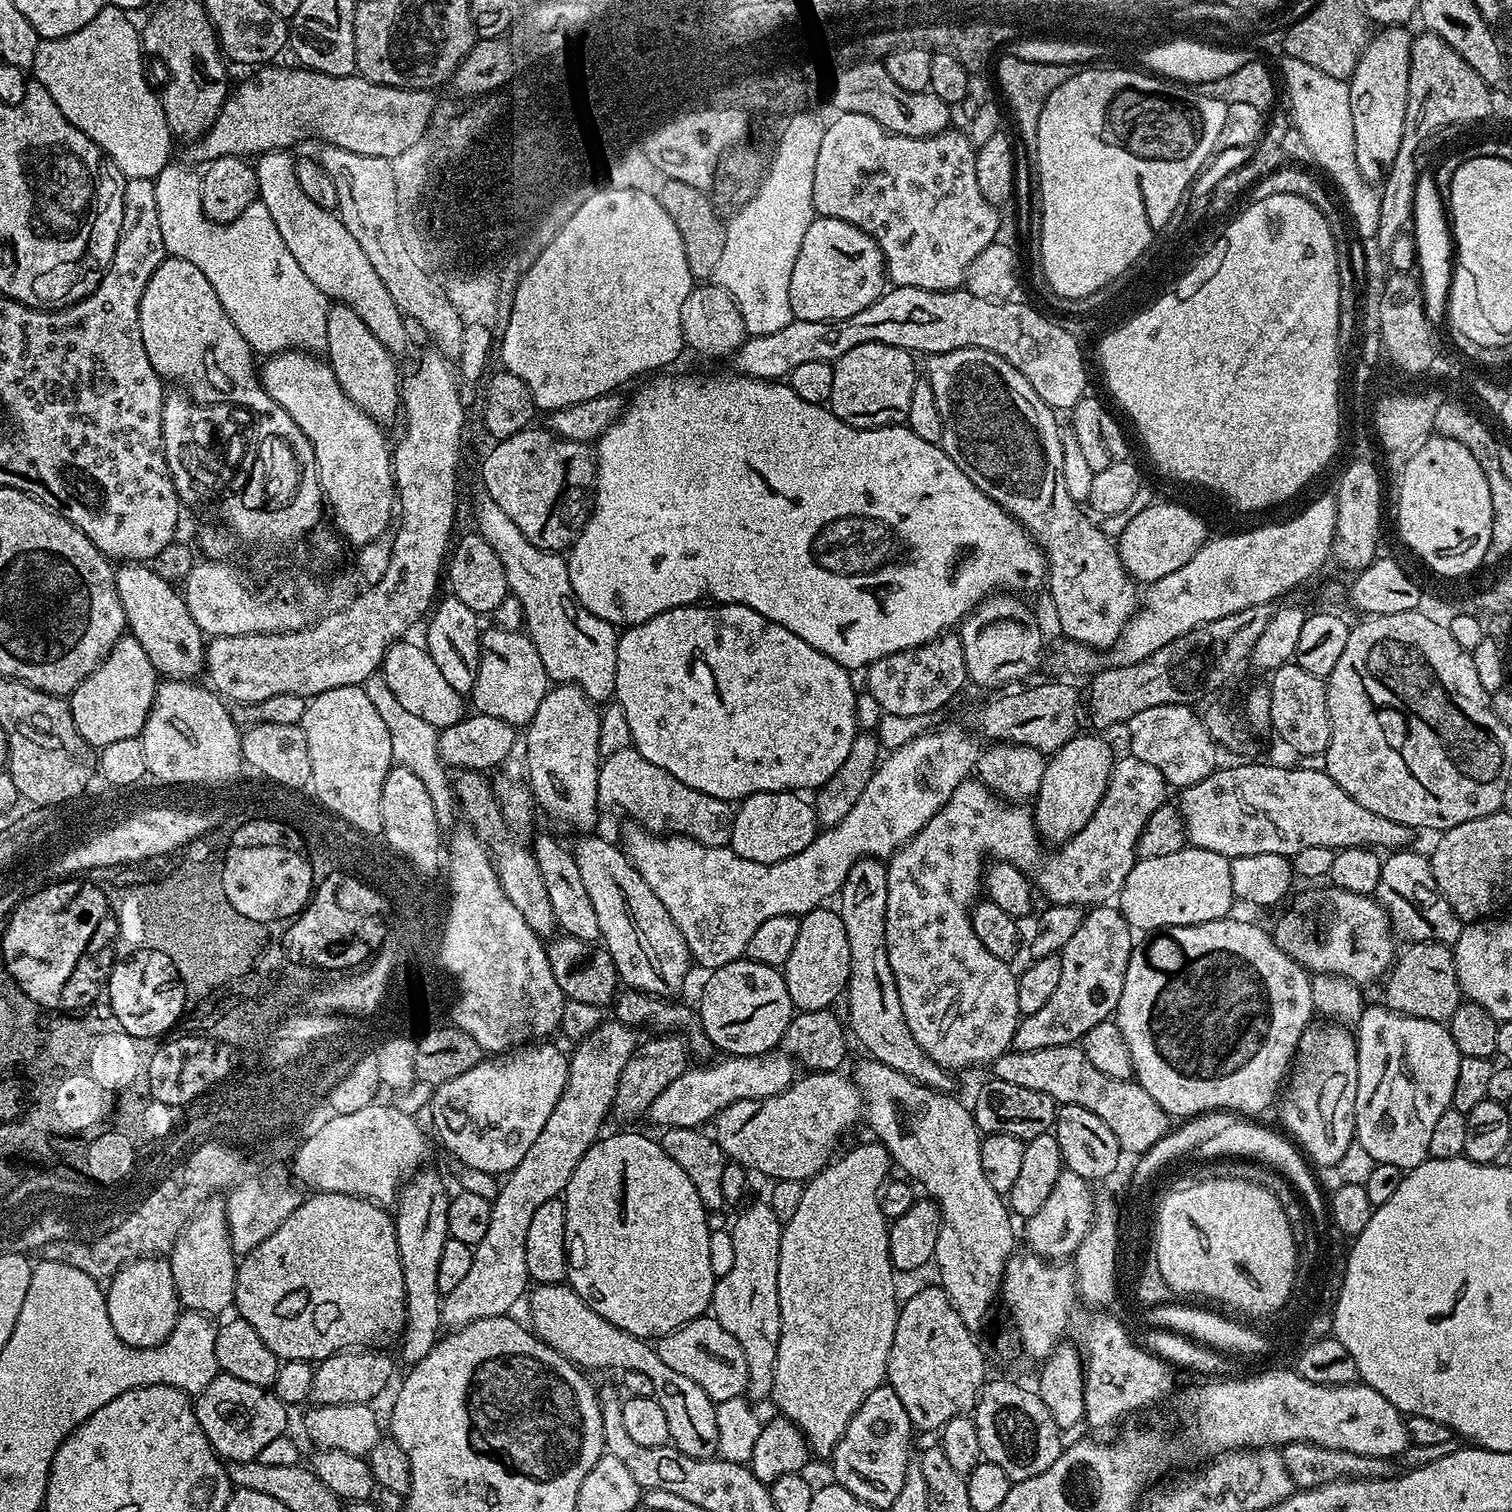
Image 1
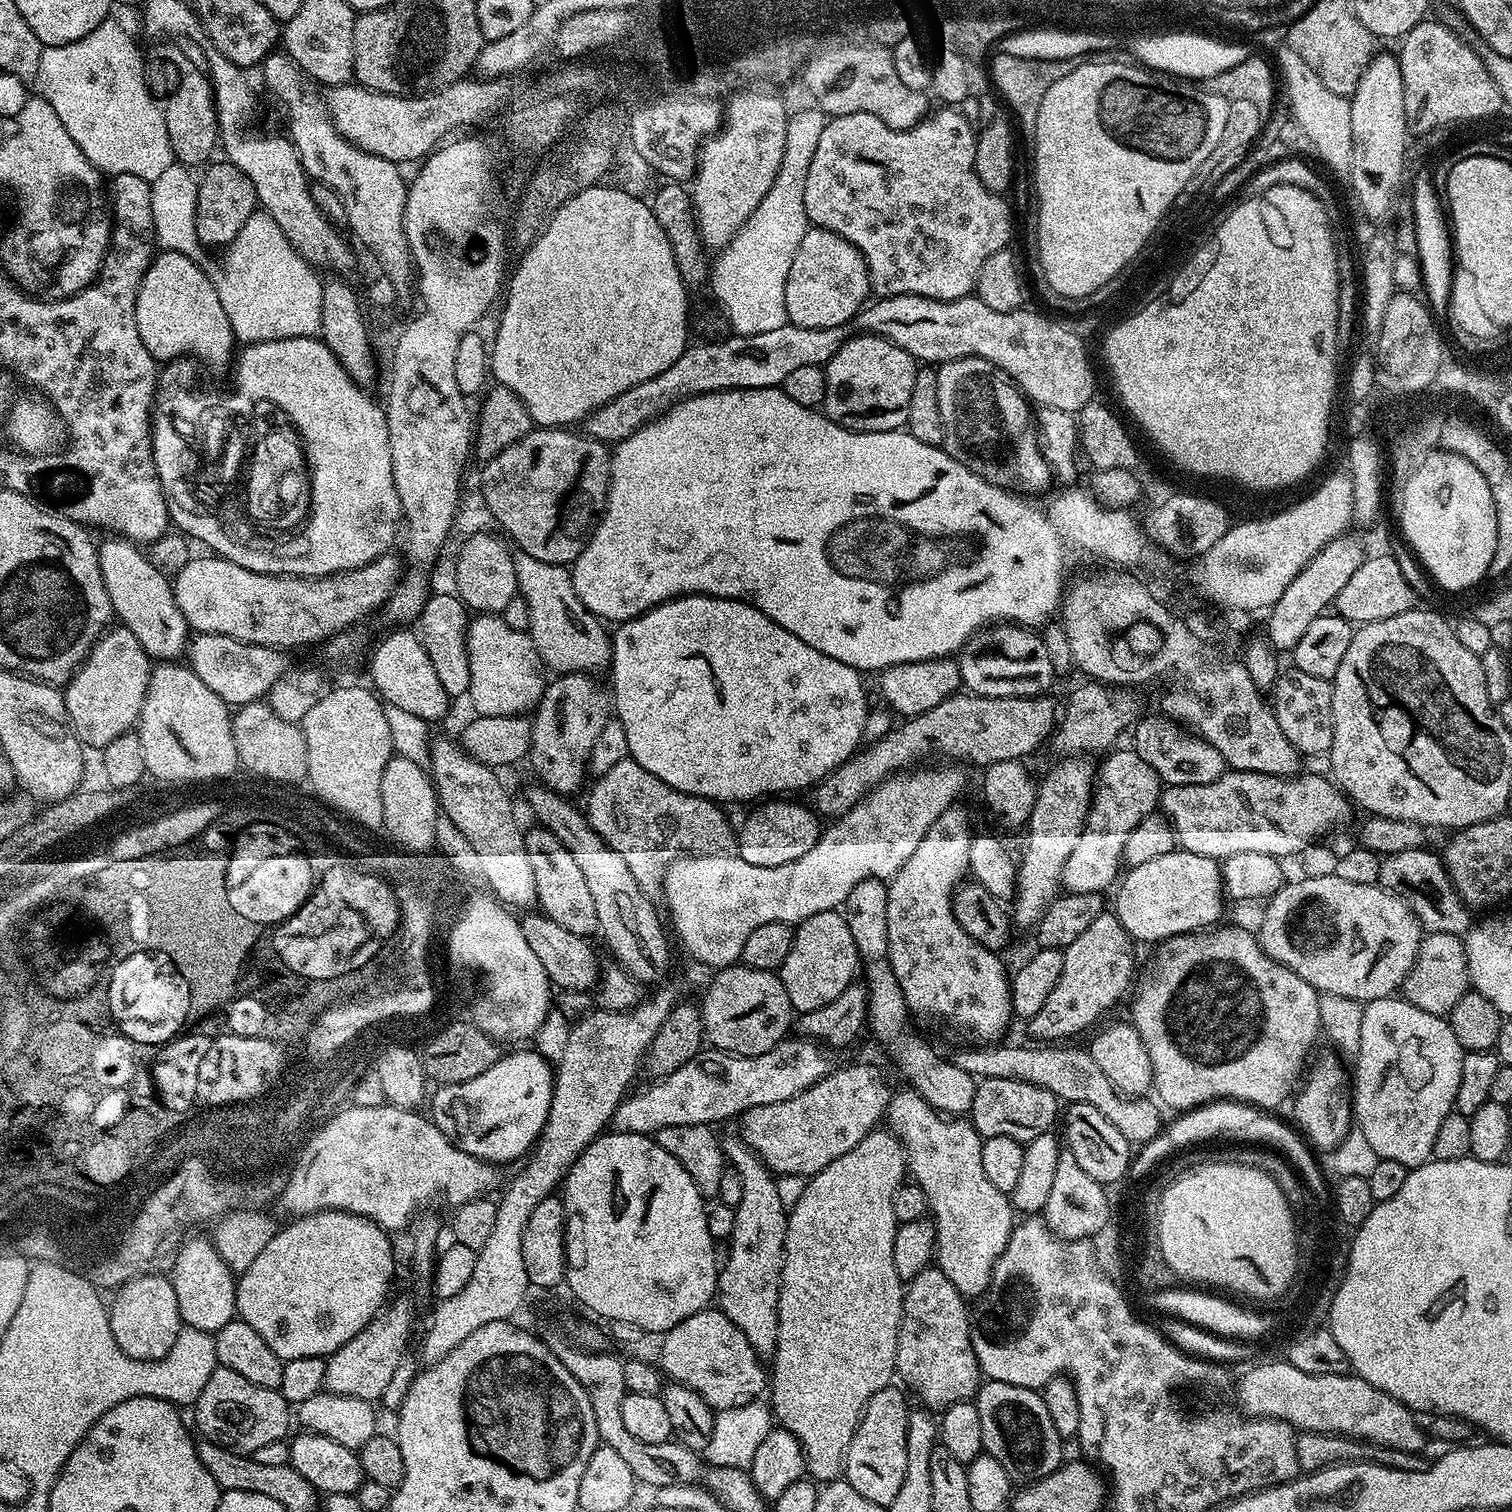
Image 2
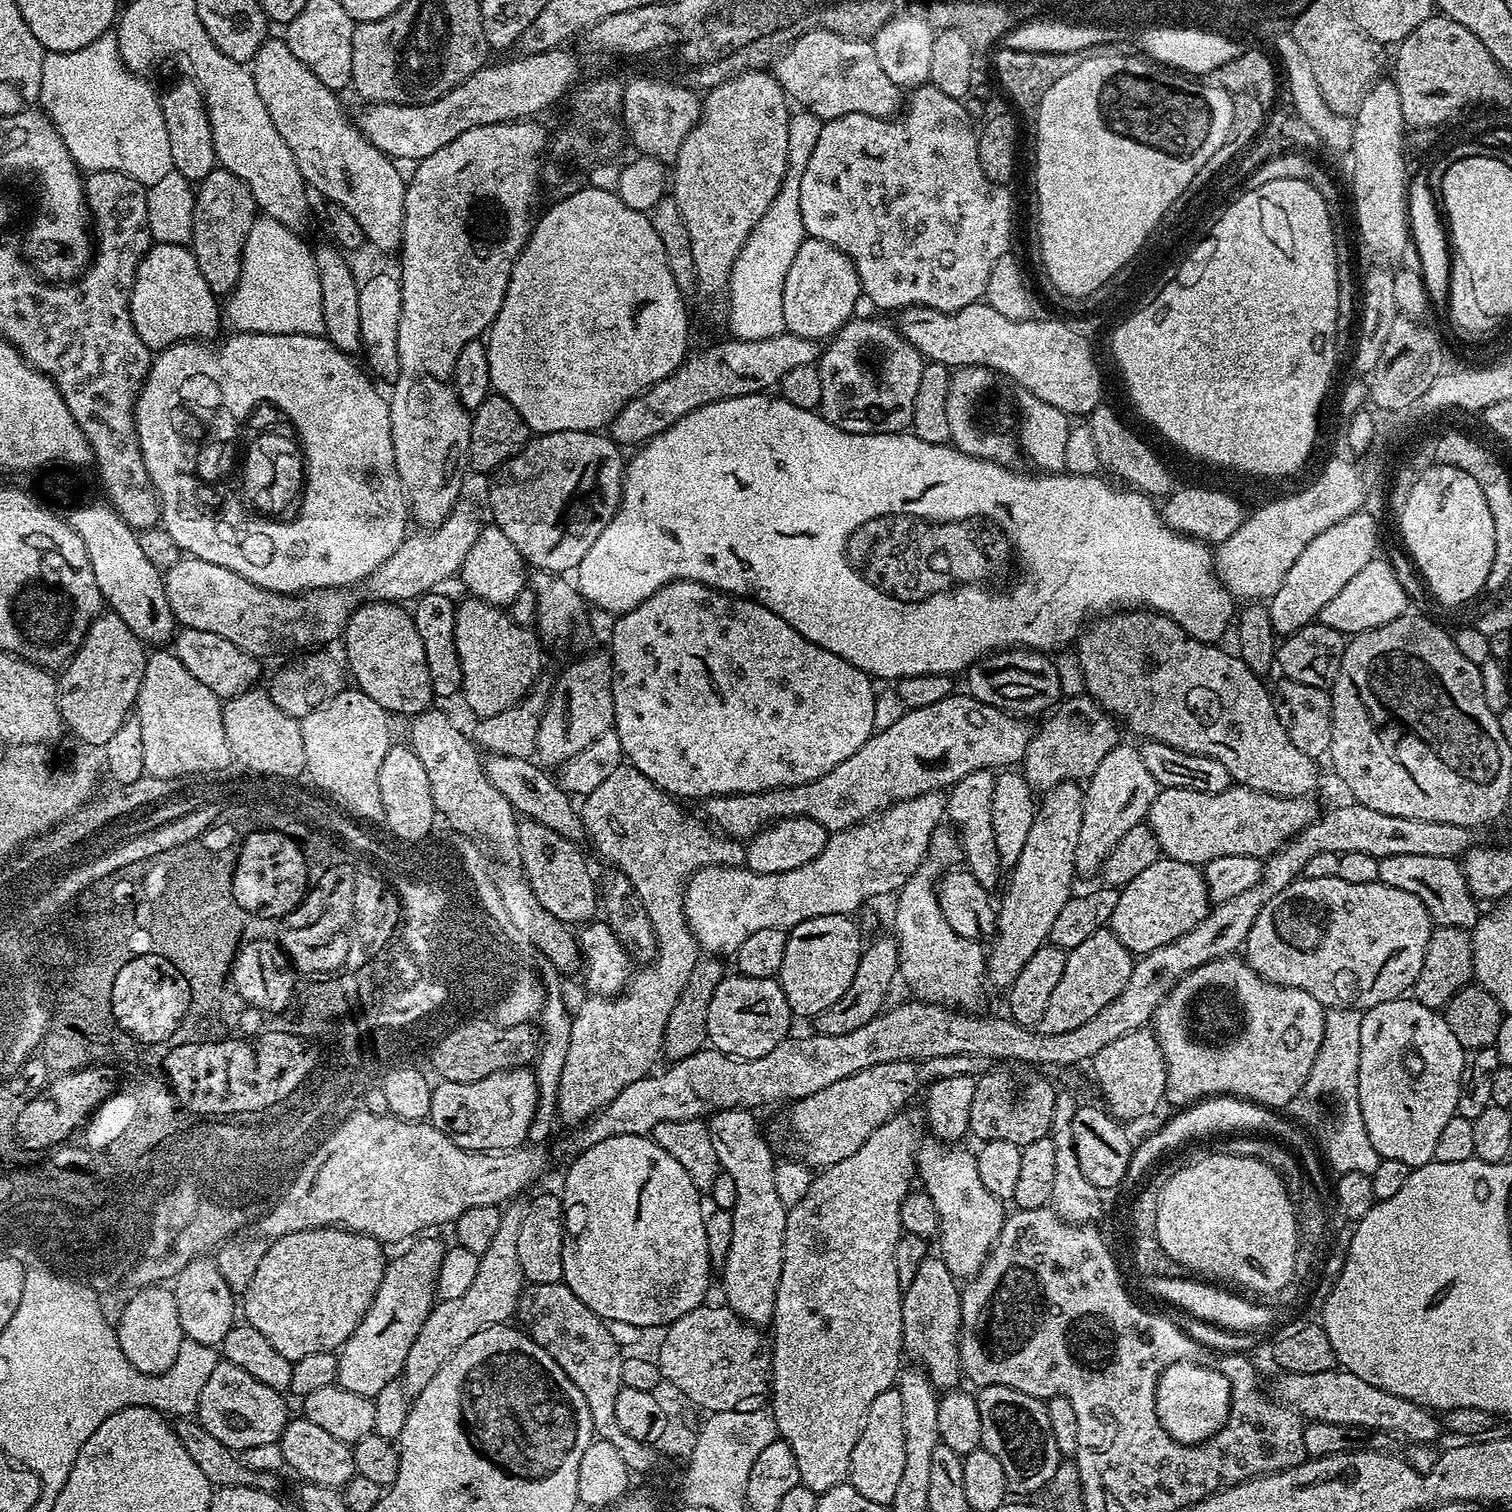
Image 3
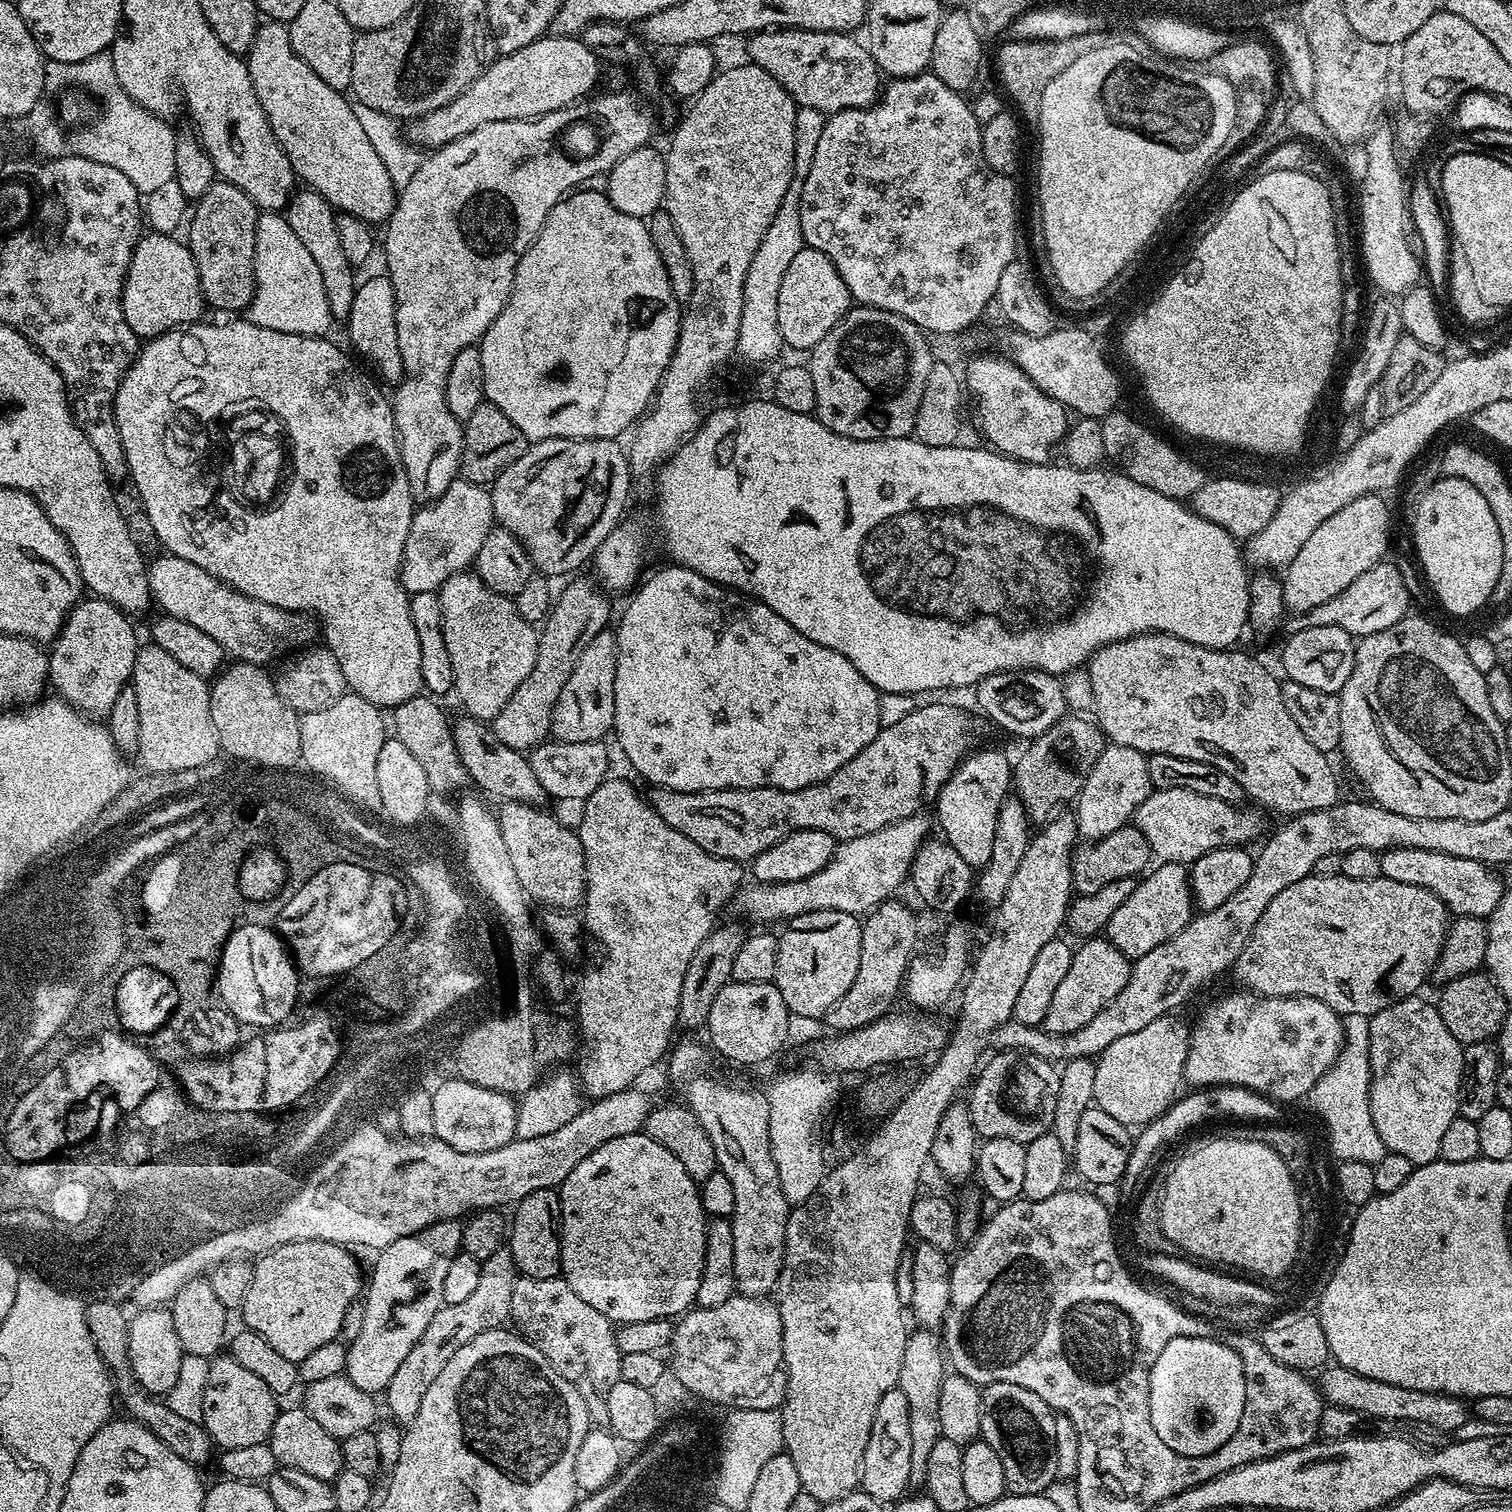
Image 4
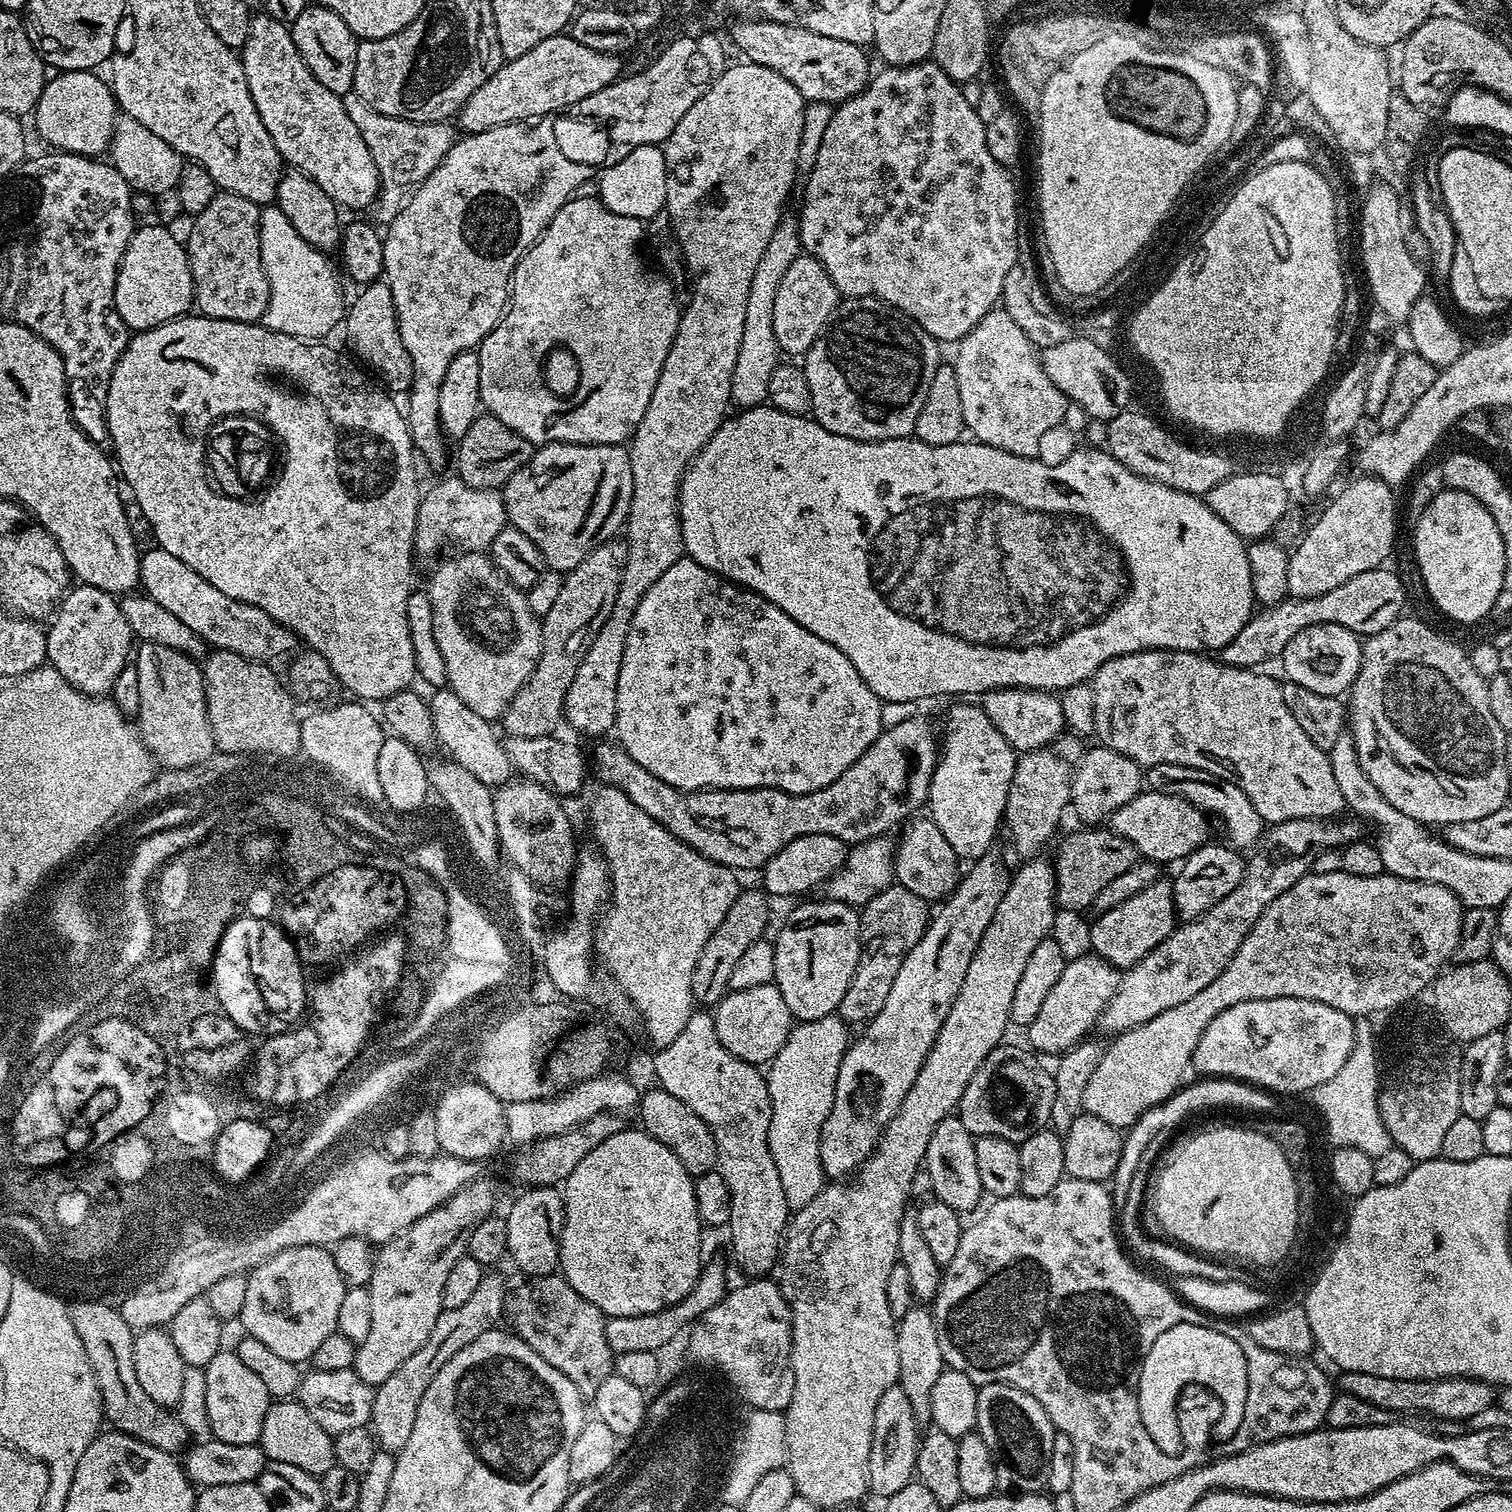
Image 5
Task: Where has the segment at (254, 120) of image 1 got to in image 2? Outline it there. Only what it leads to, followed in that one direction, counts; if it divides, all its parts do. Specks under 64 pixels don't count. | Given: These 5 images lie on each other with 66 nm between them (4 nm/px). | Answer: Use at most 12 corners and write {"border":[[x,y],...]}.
{"border":[[504,78],[431,94],[329,87],[328,115],[352,144],[403,165],[455,128],[504,111]]}

